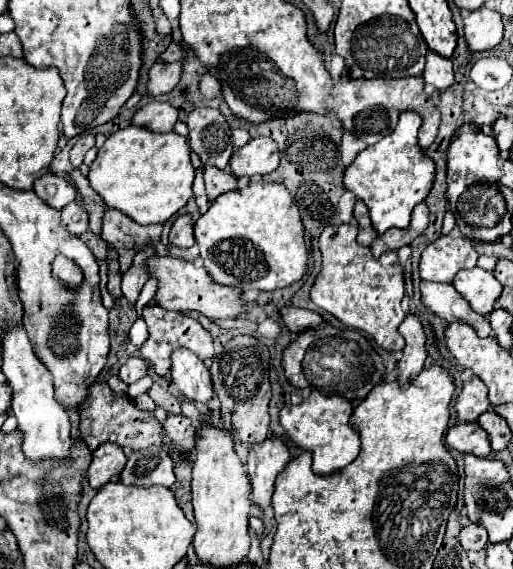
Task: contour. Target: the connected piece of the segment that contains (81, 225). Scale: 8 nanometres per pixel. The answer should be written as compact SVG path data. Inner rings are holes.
M68 203L62 209L62 225L74 235L86 233L88 231L88 213L86 213L86 209L82 209L78 203Z

